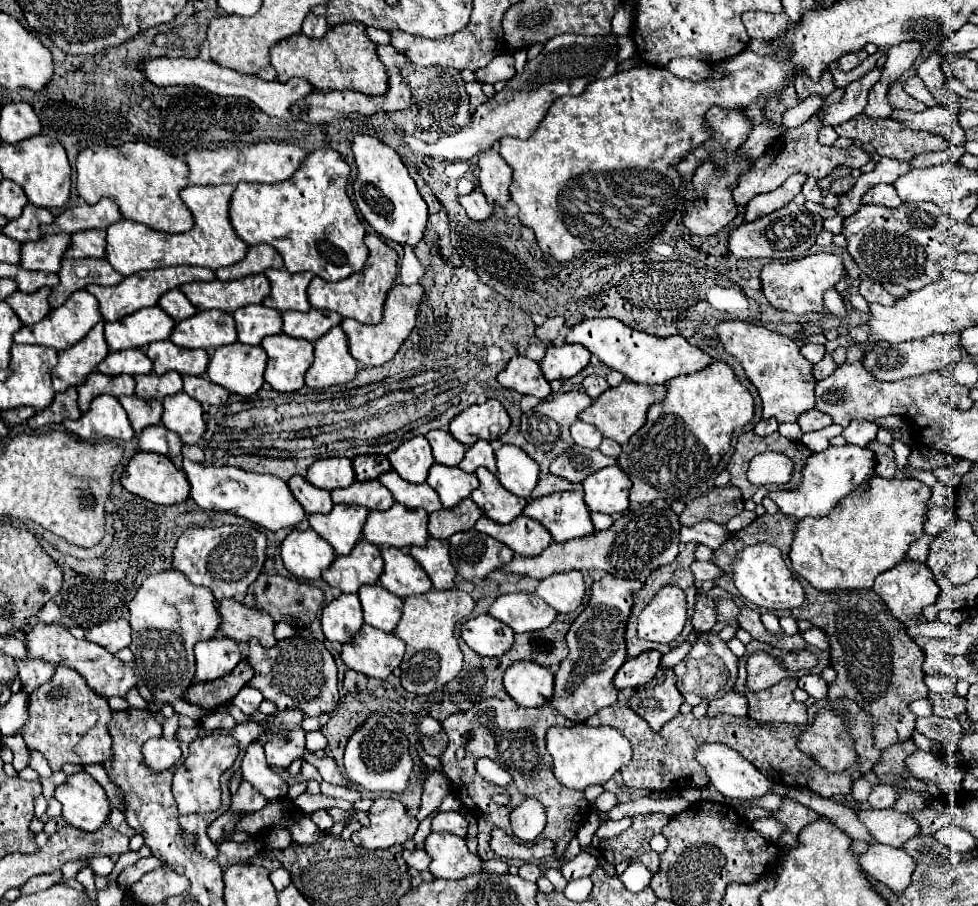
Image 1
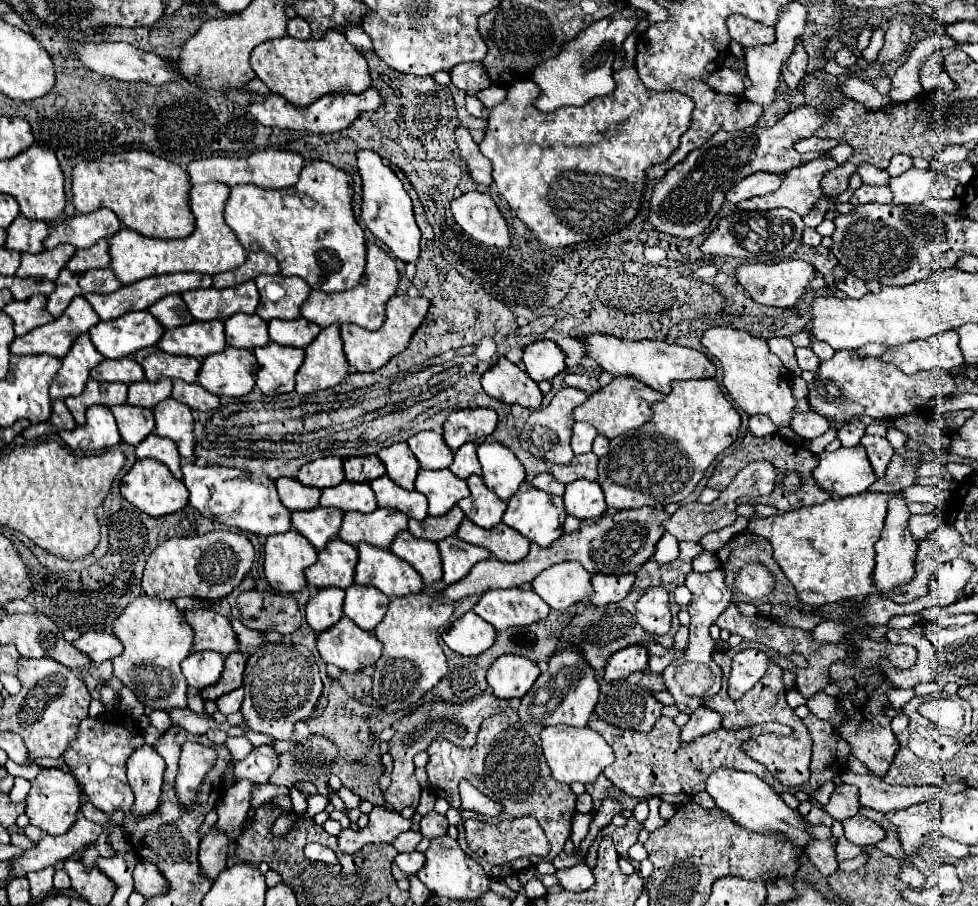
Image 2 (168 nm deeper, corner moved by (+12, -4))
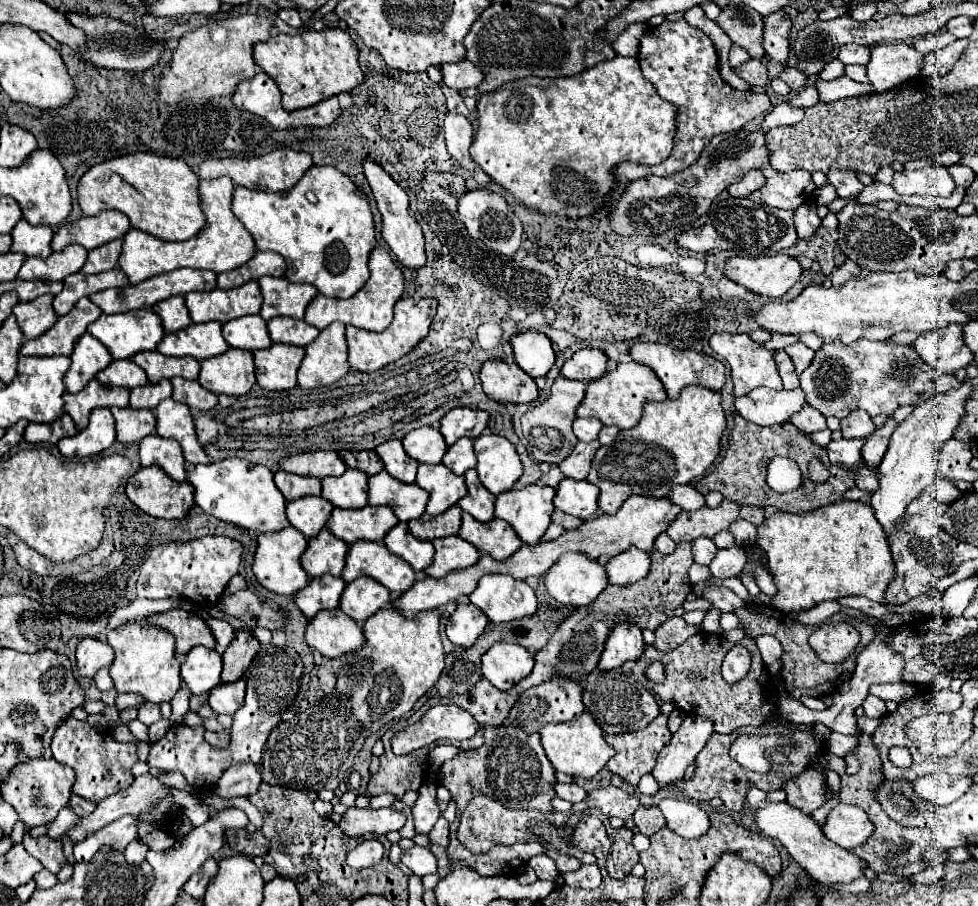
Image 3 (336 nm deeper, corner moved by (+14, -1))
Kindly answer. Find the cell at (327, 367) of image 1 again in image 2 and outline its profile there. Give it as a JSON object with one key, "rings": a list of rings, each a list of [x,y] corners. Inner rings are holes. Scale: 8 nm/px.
{"rings":[[[340,325],[320,331],[316,341],[306,347],[306,359],[296,373],[296,391],[314,393],[338,385],[348,375],[348,361],[342,349]]]}

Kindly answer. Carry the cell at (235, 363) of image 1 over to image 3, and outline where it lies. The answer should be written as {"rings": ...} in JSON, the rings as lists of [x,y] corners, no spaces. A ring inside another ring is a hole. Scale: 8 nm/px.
{"rings":[[[228,348],[220,356],[200,362],[198,382],[214,394],[244,396],[254,386],[254,358],[252,352]]]}

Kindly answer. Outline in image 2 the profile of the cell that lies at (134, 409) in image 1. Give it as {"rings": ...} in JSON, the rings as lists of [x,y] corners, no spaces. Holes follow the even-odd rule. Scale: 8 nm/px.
{"rings":[[[126,403],[126,405],[114,405],[114,407],[110,407],[110,411],[116,417],[122,441],[128,443],[128,445],[138,445],[154,429],[154,413],[152,413],[152,409],[132,407],[132,405]]]}

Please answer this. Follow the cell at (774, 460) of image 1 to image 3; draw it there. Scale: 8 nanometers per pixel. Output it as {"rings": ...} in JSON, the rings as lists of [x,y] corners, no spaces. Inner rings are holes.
{"rings":[[[724,500],[716,508],[702,506],[692,512],[680,512],[676,520],[668,526],[666,534],[674,542],[692,542],[698,536],[712,538],[714,534],[728,530],[732,522],[738,520],[740,506],[728,506],[728,500]]]}

